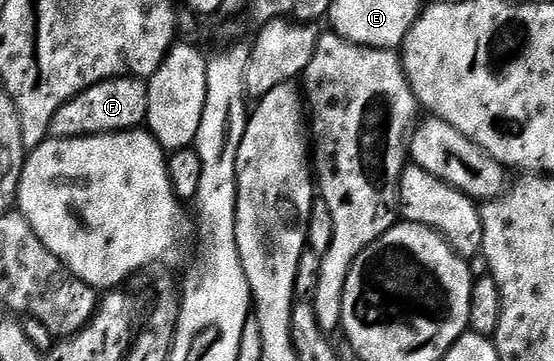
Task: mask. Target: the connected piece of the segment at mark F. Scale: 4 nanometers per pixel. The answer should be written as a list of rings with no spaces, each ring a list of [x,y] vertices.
[[[117,76],[115,80],[103,80],[90,86],[82,94],[70,98],[48,127],[49,137],[53,140],[76,140],[80,136],[104,136],[108,132],[131,132],[139,129],[148,119],[148,86],[143,79],[134,76]]]

